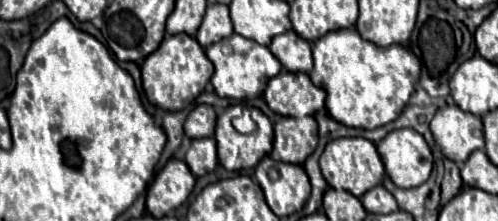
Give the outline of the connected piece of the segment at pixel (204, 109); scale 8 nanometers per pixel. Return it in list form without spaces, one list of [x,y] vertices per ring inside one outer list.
[[[197,105],[185,121],[185,135],[191,139],[213,137],[215,117],[217,117],[217,113],[211,105]]]

